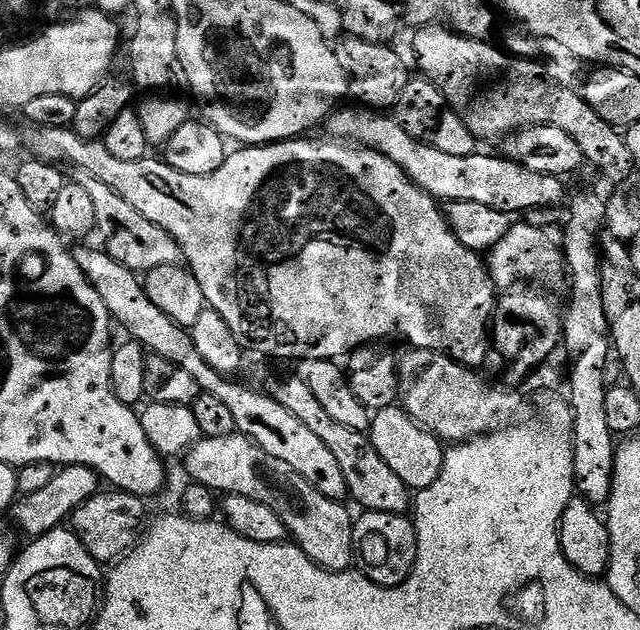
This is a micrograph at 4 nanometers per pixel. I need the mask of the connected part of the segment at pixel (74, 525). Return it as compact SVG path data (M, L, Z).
M100 490L94 496L90 496L69 518L70 531L74 532L77 539L85 546L85 550L89 550L89 554L93 554L93 558L98 560L100 565L103 566L110 565L112 562L118 561L120 558L126 556L139 543L141 533L145 528L143 519L147 516L147 508L143 505L146 504L144 497L134 496L128 492L118 490L107 491L111 492Z

